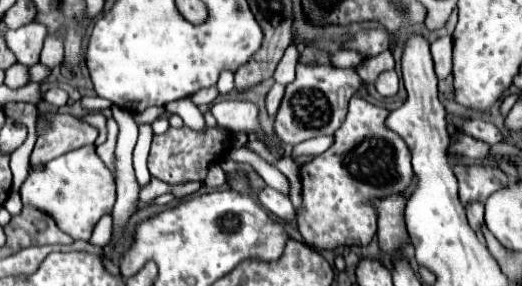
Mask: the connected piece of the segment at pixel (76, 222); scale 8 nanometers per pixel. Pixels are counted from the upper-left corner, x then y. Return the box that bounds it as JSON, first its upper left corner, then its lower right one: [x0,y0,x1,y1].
[21,146,115,240]

